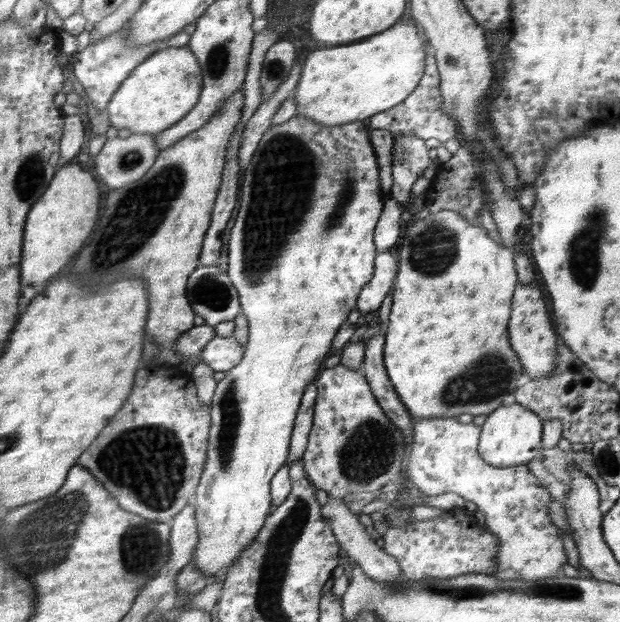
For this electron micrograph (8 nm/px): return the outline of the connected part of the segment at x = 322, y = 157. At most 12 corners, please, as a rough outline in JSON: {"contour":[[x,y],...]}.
{"contour":[[295,115],[245,169],[191,560],[268,519],[307,383],[375,275],[366,124]]}

